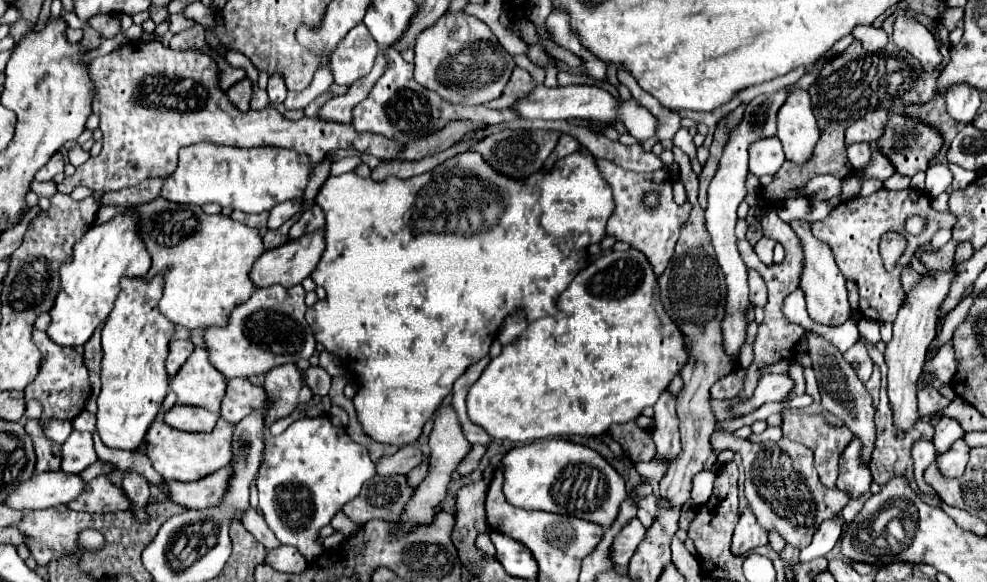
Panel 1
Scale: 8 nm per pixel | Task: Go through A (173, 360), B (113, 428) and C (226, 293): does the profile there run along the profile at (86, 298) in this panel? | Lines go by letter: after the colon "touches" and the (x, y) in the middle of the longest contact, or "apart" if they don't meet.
A: apart
B: touches (120, 291)
C: touches (144, 241)

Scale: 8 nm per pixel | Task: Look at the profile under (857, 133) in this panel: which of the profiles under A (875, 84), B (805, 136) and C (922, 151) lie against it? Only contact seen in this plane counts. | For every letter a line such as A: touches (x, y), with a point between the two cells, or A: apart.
A: touches (857, 119)
B: apart
C: touches (884, 128)

